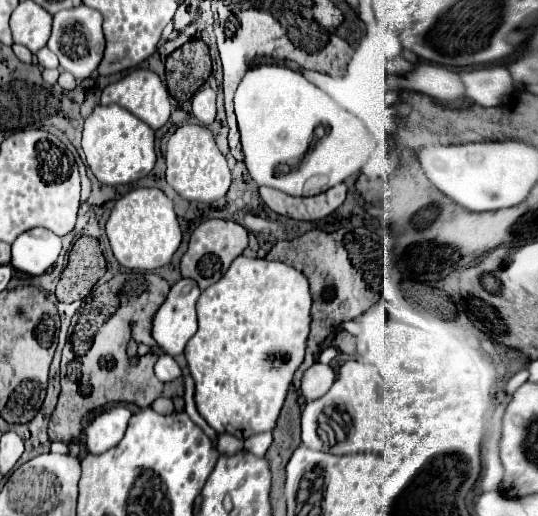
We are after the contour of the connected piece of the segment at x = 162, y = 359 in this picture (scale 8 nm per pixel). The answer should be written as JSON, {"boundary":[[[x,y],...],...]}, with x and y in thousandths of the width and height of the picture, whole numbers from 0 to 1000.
{"boundary":[[[303,686],[303,690],[296,690],[296,698],[288,705],[288,725],[299,740],[322,740],[325,733],[336,729],[336,717],[333,717],[329,702],[318,690]]]}

